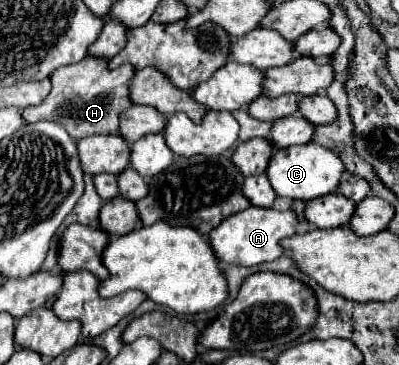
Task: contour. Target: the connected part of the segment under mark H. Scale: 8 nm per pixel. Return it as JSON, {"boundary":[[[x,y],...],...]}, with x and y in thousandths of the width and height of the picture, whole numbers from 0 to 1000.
{"boundary":[[[213,156],[188,178],[148,184],[128,205],[128,255],[93,293],[58,299],[58,326],[68,337],[88,337],[98,326],[138,332],[168,353],[168,364],[188,381],[208,381],[223,370],[293,370],[298,315],[308,299],[328,288],[323,271],[323,227],[338,205],[333,178],[303,178],[298,189],[268,189],[268,162]]]}

